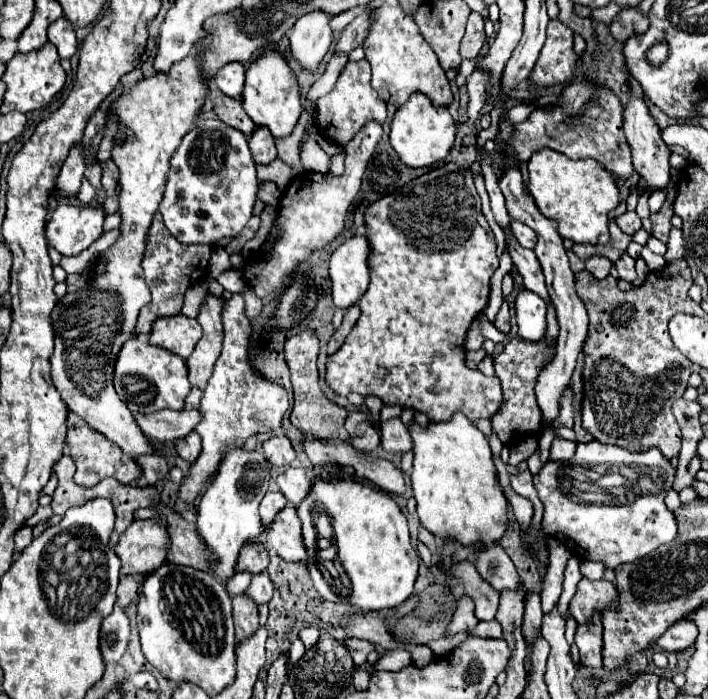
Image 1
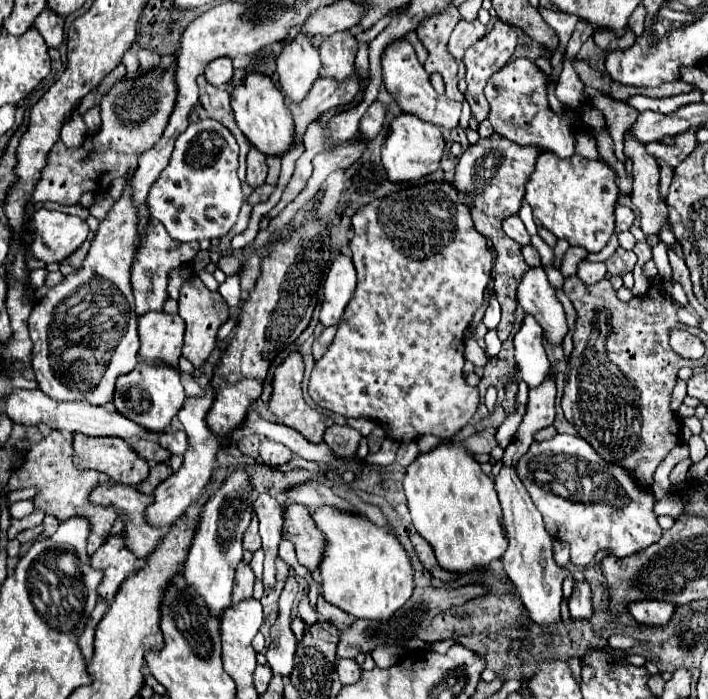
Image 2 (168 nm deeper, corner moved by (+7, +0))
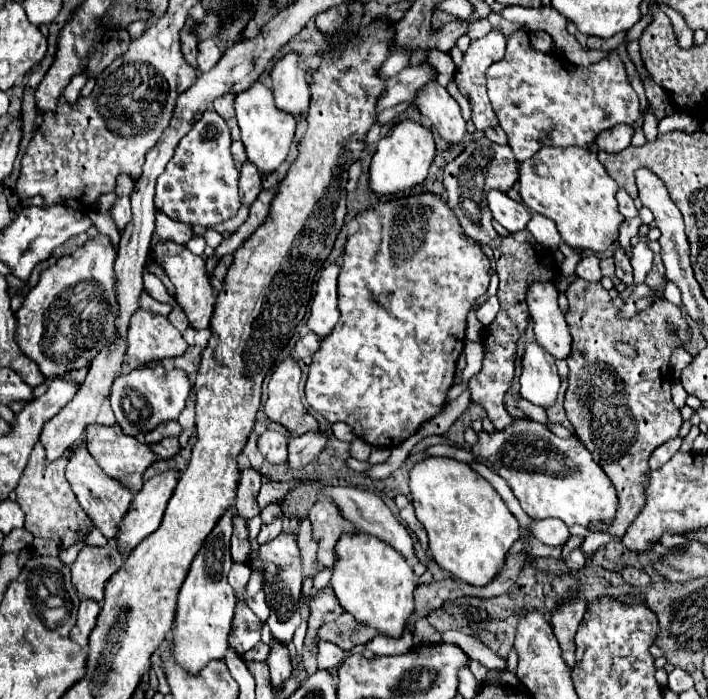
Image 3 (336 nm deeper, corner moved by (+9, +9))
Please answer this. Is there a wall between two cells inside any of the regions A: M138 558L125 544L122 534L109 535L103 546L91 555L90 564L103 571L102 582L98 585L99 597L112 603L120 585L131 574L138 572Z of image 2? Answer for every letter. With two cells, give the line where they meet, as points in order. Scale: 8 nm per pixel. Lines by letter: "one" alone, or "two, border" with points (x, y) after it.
A: one

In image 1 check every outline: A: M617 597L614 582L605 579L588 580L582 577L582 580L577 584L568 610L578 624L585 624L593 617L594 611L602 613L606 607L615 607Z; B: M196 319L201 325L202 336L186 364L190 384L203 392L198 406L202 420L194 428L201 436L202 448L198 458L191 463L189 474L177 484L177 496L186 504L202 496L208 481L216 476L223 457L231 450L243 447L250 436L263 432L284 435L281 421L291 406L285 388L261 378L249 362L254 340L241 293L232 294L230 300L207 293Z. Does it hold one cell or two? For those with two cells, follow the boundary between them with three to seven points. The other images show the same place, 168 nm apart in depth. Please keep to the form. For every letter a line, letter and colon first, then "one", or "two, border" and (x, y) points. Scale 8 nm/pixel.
A: one
B: two, border (226, 300), (221, 312), (223, 328), (221, 350), (203, 390)

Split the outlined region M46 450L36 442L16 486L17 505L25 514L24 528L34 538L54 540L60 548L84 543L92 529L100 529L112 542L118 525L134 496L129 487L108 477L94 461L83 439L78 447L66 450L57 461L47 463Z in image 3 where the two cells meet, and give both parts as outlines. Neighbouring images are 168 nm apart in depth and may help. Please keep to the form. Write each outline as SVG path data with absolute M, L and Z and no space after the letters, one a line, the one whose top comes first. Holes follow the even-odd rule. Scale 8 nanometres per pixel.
M84 439L78 447L71 448L71 456L68 458L65 475L70 488L76 494L81 509L90 517L94 528L100 529L106 539L112 542L122 517L128 512L130 502L135 497L134 494L131 493L129 487L121 485L119 481L111 479L102 471L88 452Z
M36 442L15 489L17 505L20 505L25 514L24 528L32 533L34 538L54 540L60 548L84 543L88 533L94 529L94 524L81 509L65 475L71 450L66 450L57 461L52 463L47 463L45 453L42 444Z

